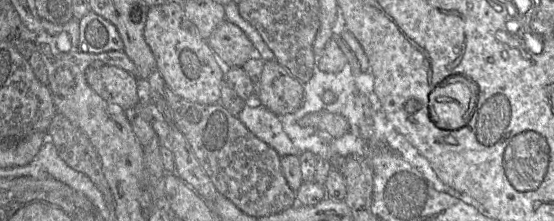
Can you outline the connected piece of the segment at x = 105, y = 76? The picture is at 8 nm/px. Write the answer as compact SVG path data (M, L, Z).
M113 65L90 66L86 72L89 86L109 104L130 112L139 102L138 79Z

